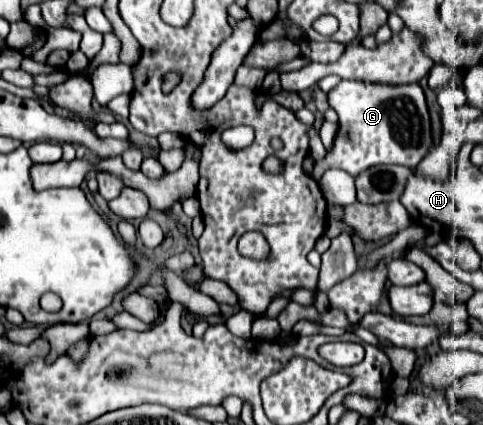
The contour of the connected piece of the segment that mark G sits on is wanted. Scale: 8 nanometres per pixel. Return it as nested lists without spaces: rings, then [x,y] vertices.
[[[342,80],[334,90],[328,92],[328,106],[336,110],[340,128],[334,146],[322,160],[314,162],[314,180],[320,180],[328,168],[346,170],[352,176],[376,164],[400,164],[414,170],[432,148],[432,136],[428,130],[430,116],[420,116],[428,114],[428,108],[424,92],[418,84],[384,86]]]

